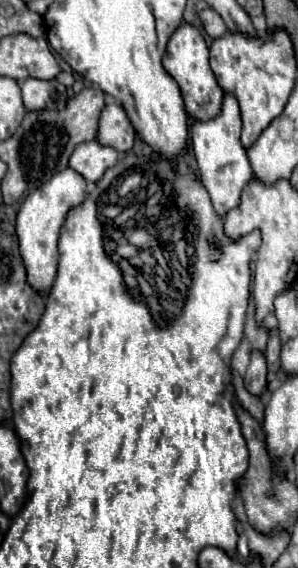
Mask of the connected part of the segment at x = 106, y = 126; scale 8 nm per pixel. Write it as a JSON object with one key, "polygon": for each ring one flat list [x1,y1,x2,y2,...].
{"polygon":[[113,98,105,102,105,108,99,116,99,130,97,130,97,142,103,146,111,146,117,152,129,152,135,142,135,130,123,114,121,104,117,104]]}

